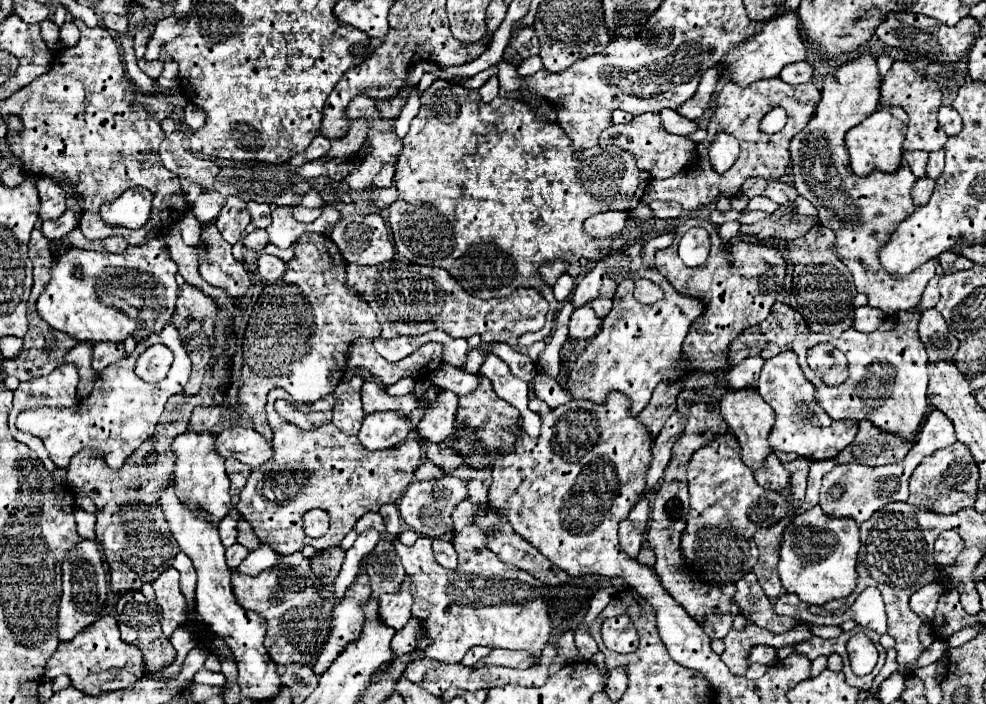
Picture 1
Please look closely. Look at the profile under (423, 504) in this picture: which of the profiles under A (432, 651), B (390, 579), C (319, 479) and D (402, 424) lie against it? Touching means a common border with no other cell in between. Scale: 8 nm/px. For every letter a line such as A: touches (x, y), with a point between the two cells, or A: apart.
A: touches (426, 535)
B: apart
C: touches (404, 491)
D: apart

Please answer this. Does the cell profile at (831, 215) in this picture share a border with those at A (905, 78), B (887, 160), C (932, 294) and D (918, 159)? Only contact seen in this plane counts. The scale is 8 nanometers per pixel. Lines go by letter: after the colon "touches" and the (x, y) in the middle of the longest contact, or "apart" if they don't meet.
A: touches (880, 91)
B: touches (848, 153)
C: touches (923, 292)
D: touches (912, 171)

